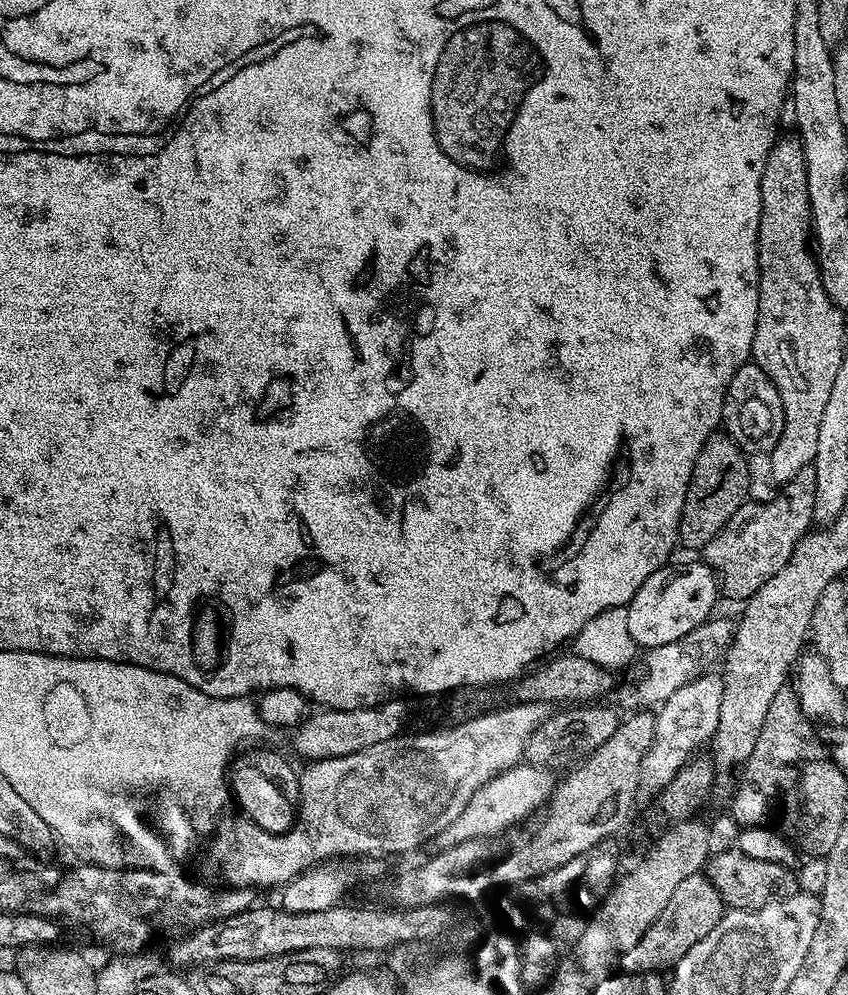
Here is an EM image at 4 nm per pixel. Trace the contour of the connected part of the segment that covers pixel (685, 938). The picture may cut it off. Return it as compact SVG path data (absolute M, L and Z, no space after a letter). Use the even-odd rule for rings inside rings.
M697 874L690 878L682 878L678 886L674 886L674 894L670 894L670 902L666 902L666 910L642 934L638 946L634 950L624 953L622 960L625 965L633 964L637 973L655 972L657 974L667 973L676 967L676 963L694 946L694 942L702 942L726 911L726 905L714 890L714 886L708 881L707 875Z

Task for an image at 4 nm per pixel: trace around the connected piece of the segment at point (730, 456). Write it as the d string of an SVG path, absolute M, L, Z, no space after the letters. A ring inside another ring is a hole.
M713 434L702 446L690 474L680 515L679 543L702 550L726 526L728 519L749 499L748 456L727 434Z

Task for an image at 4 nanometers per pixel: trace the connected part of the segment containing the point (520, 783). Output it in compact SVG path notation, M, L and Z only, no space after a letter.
M521 762L516 767L501 772L490 782L486 782L486 786L482 786L478 794L474 794L474 798L470 798L466 810L462 810L462 814L454 818L452 825L440 833L439 843L447 846L461 844L469 838L479 836L499 837L507 828L520 823L523 825L529 818L535 817L552 796L552 790L558 783L557 777L552 777L552 774L549 769L536 768L527 762Z

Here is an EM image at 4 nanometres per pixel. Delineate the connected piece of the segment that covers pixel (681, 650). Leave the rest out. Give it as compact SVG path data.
M708 619L702 626L690 630L690 634L686 634L686 638L678 642L666 642L666 646L647 649L635 665L636 673L621 688L619 685L615 689L614 697L616 696L617 700L615 703L621 709L628 708L624 710L656 710L680 686L694 682L704 673L715 669L723 661L725 652L731 646L734 631L731 619L729 621L716 619Z

